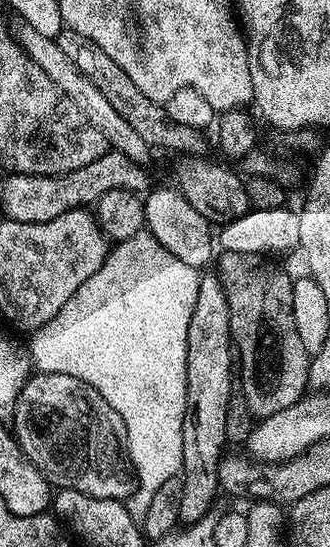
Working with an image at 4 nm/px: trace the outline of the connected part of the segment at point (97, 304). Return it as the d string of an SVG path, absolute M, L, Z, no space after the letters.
M147 231L135 233L130 239L119 242L109 252L102 267L98 267L98 271L94 271L94 275L90 275L90 279L86 279L86 283L82 283L78 291L74 291L66 307L62 307L58 315L50 319L50 323L35 330L33 337L36 338L33 339L32 345L30 344L30 356L39 372L74 375L74 379L82 379L82 383L90 383L90 387L94 387L94 391L98 391L98 395L102 395L102 399L106 399L106 403L110 403L110 407L114 407L114 411L122 415L124 432L130 438L126 445L126 457L134 470L137 484L132 496L127 498L126 504L130 515L137 519L143 519L146 515L156 491L167 481L181 476L182 423L186 415L186 335L190 327L190 315L194 315L194 303L198 299L198 283L201 276L201 270L190 267L190 263L182 263L182 259L176 258L175 255L170 255L170 251L166 251L166 247L162 247L162 243L158 243L158 239L154 239L151 233Z

